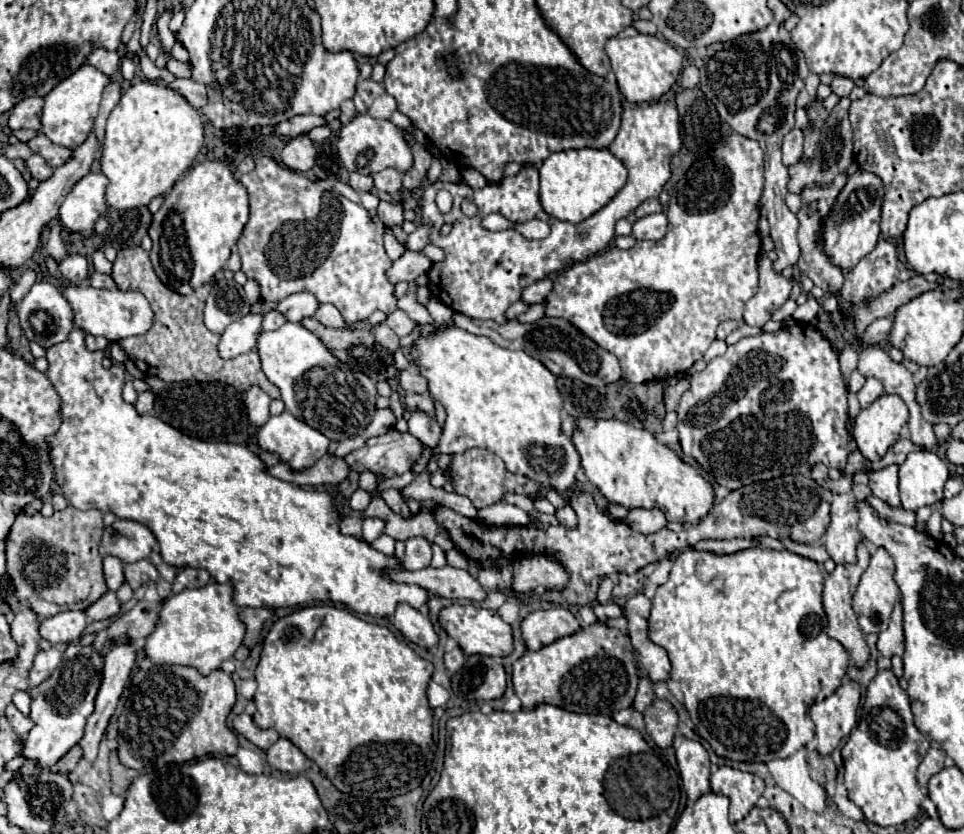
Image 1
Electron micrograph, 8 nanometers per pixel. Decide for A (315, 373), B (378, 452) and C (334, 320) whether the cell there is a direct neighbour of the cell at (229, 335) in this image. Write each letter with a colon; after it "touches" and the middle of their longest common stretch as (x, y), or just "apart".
A: touches (257, 339)
B: apart
C: apart

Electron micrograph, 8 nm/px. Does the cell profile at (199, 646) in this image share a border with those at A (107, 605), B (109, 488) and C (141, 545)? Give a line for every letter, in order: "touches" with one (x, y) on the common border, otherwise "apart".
A: apart
B: touches (232, 589)
C: apart

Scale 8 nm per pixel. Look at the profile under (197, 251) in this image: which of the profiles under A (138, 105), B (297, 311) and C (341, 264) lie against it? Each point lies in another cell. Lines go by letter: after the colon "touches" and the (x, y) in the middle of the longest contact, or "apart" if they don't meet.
A: touches (181, 177)
B: apart
C: touches (249, 208)

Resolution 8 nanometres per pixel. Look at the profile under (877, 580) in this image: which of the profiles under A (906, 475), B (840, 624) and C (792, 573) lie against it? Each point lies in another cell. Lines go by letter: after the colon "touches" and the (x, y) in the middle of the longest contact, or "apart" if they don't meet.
A: apart
B: touches (852, 596)
C: apart

